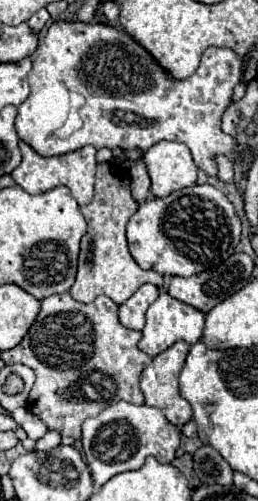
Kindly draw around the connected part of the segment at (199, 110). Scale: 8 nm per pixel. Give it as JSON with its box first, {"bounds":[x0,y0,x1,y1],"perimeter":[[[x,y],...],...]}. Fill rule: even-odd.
{"bounds":[16,21,242,175],"perimeter":[[[58,21],[46,31],[36,49],[28,81],[32,91],[18,107],[16,131],[24,143],[44,157],[64,155],[84,145],[148,151],[154,143],[166,139],[188,145],[196,165],[208,175],[216,175],[218,169],[212,155],[222,153],[234,159],[236,151],[242,151],[220,129],[220,117],[230,105],[232,89],[240,81],[240,57],[226,47],[208,47],[196,73],[184,81],[174,81],[128,33],[102,23]],[[60,81],[84,97],[82,127],[66,137],[54,137],[54,113],[38,117],[38,107],[60,105]]]}

